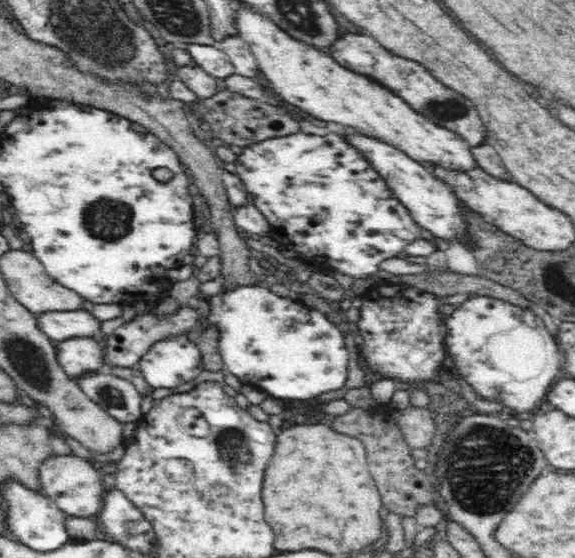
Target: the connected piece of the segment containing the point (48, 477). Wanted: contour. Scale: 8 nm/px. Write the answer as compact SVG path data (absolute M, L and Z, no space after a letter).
M51 455L39 467L39 477L41 477L43 495L49 497L67 515L89 519L93 513L103 509L105 485L103 477L99 477L97 467L91 465L91 461L85 461L77 455Z

